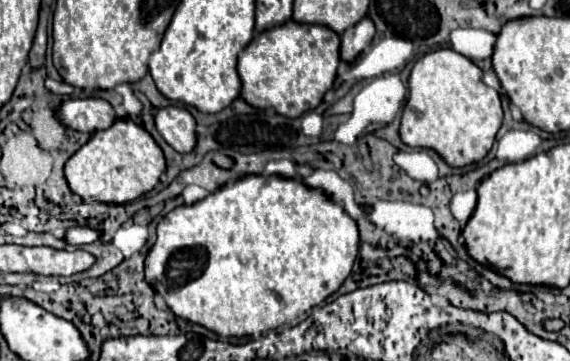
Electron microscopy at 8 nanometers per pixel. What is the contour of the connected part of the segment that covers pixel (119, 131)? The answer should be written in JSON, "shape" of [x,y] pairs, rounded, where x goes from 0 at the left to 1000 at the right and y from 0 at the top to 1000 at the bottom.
{"shape":[[[205,327],[188,360],[170,360],[114,454],[121,521],[146,554],[188,565],[233,560],[265,532],[289,476],[289,432],[268,377],[233,332]]]}

